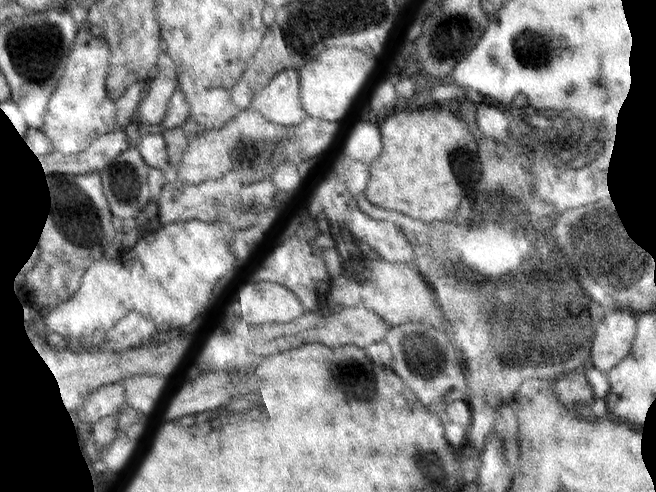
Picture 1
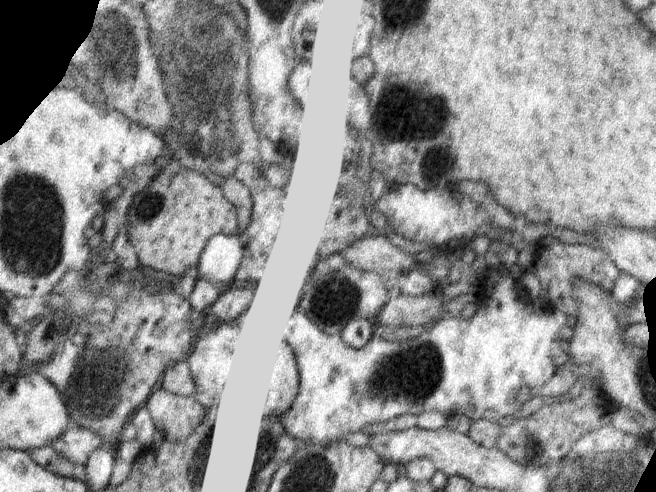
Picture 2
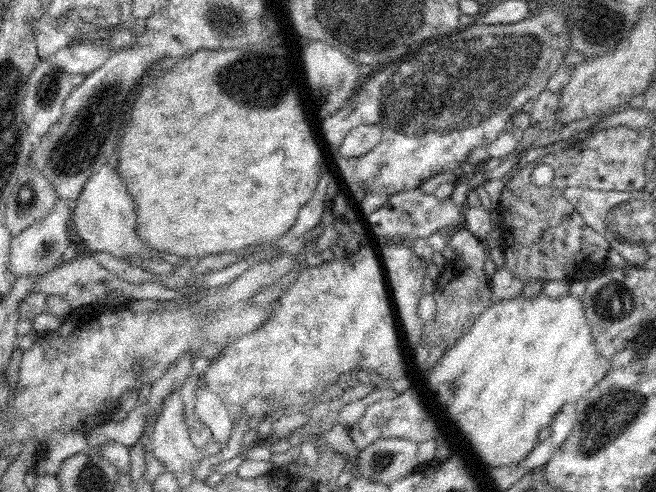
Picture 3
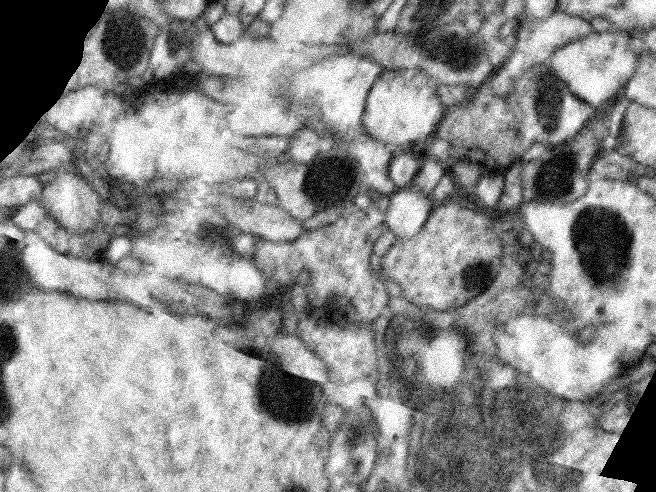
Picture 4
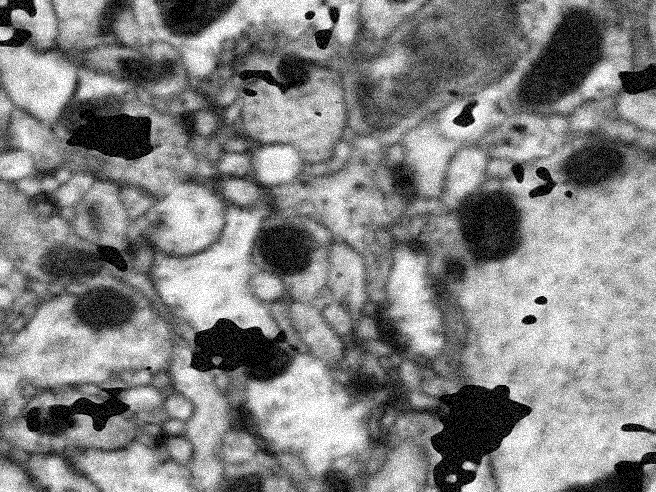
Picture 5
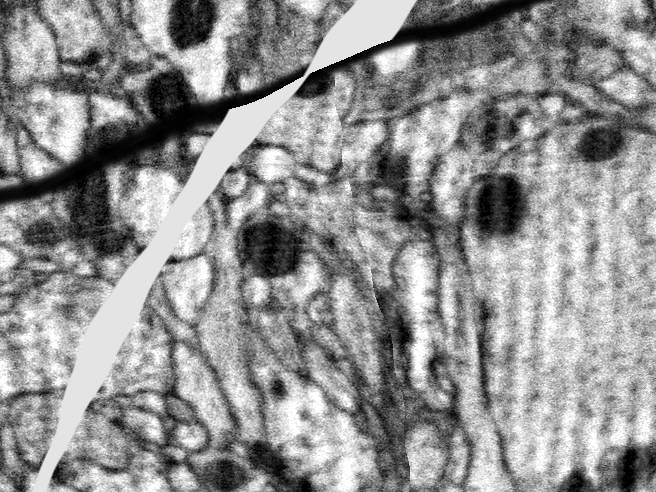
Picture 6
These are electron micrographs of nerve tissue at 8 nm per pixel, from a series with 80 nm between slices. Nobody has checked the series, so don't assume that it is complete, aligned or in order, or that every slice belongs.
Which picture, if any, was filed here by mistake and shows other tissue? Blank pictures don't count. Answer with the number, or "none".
3

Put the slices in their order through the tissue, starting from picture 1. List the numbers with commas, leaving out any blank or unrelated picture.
1, 6, 4, 5, 2

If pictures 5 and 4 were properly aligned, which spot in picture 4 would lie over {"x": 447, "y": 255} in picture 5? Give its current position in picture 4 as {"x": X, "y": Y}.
{"x": 245, "y": 322}

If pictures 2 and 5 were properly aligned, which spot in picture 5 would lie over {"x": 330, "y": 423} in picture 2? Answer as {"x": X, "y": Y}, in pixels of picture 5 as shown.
{"x": 175, "y": 301}

